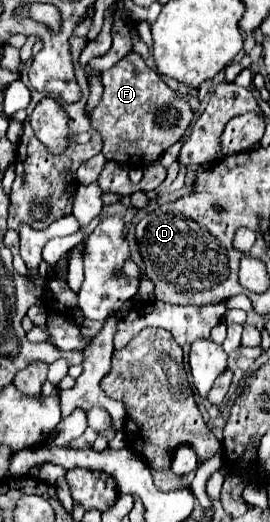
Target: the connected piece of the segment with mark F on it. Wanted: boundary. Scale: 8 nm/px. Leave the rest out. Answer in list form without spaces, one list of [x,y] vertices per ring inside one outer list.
[[[129,52],[113,68],[105,70],[103,86],[103,98],[91,112],[91,126],[101,134],[103,144],[109,144],[107,156],[119,164],[149,166],[185,134],[193,120],[187,100],[171,90],[137,52]]]

